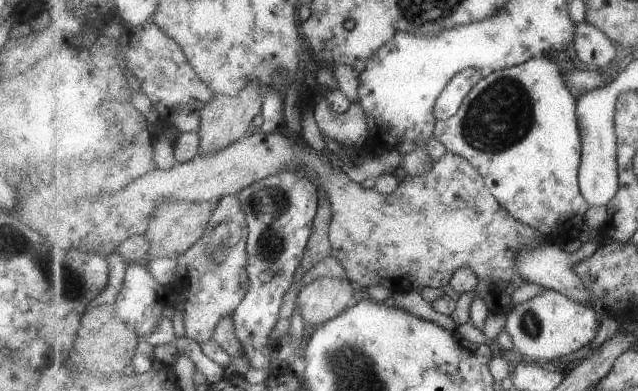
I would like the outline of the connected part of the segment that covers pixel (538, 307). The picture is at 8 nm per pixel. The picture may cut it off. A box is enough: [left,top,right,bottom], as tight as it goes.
[506,290,600,364]

